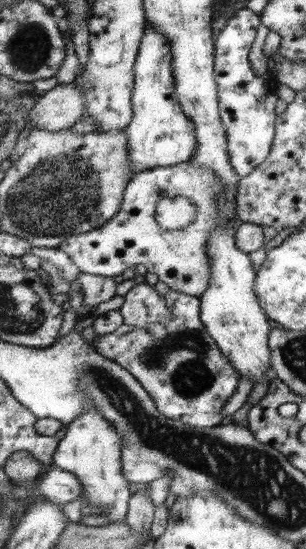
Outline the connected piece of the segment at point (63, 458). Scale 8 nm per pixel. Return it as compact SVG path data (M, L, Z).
M96 409L73 420L65 429L65 437L55 448L52 465L61 470L67 470L79 478L79 482L85 488L80 496L85 502L84 506L101 508L99 516L105 516L109 524L123 522L132 493L121 468L121 447L123 446L121 446L119 434L113 430L111 422L107 422Z

